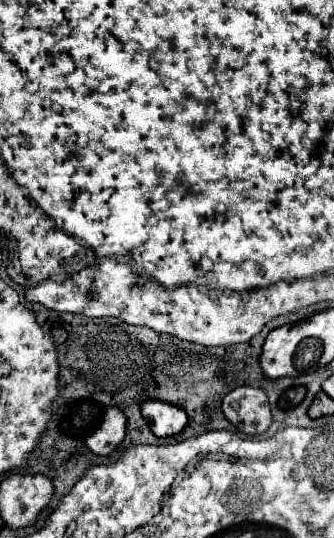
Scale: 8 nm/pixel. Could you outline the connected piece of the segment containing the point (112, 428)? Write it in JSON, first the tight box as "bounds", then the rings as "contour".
{"bounds":[86,408,126,456],"contour":[[[106,408],[102,424],[96,428],[94,434],[86,438],[86,446],[96,456],[110,456],[118,448],[118,444],[124,440],[124,432],[126,432],[124,414],[116,408]]]}

